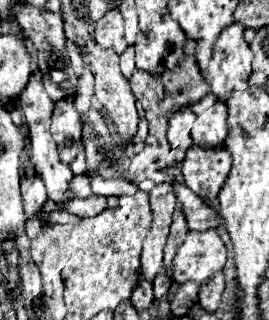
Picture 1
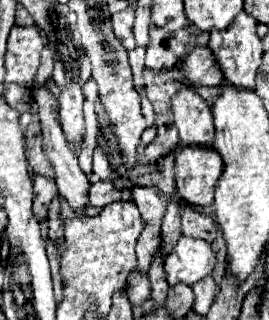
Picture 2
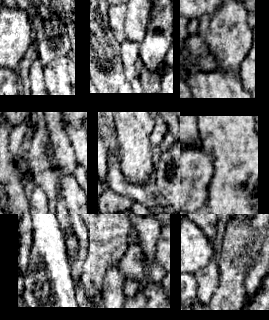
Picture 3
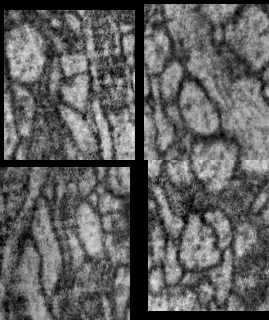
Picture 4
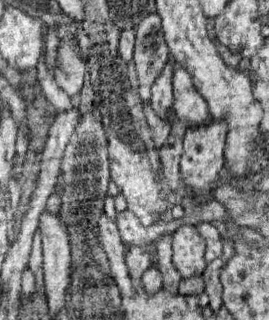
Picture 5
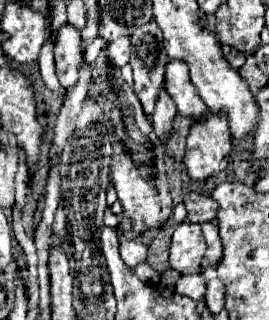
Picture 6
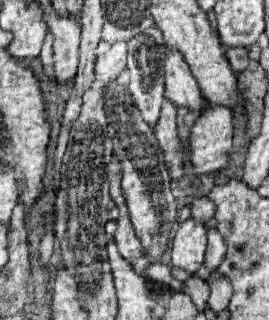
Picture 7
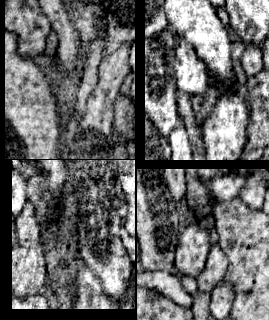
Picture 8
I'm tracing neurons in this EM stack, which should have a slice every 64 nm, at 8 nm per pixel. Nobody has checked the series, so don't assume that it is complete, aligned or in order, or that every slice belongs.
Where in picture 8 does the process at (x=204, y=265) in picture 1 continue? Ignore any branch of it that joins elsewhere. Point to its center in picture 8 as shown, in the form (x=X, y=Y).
(x=193, y=249)

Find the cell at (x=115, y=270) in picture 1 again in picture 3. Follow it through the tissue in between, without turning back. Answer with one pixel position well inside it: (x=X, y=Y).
(x=104, y=242)

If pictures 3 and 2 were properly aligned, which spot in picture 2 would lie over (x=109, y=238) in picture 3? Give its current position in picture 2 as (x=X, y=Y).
(x=121, y=249)

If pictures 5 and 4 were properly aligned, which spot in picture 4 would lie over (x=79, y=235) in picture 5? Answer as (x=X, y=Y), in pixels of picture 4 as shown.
(x=71, y=244)

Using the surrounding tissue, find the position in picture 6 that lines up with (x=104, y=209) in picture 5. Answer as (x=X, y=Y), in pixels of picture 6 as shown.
(x=99, y=209)

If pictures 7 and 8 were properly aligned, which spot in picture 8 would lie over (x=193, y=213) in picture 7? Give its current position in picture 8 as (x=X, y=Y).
(x=193, y=223)

